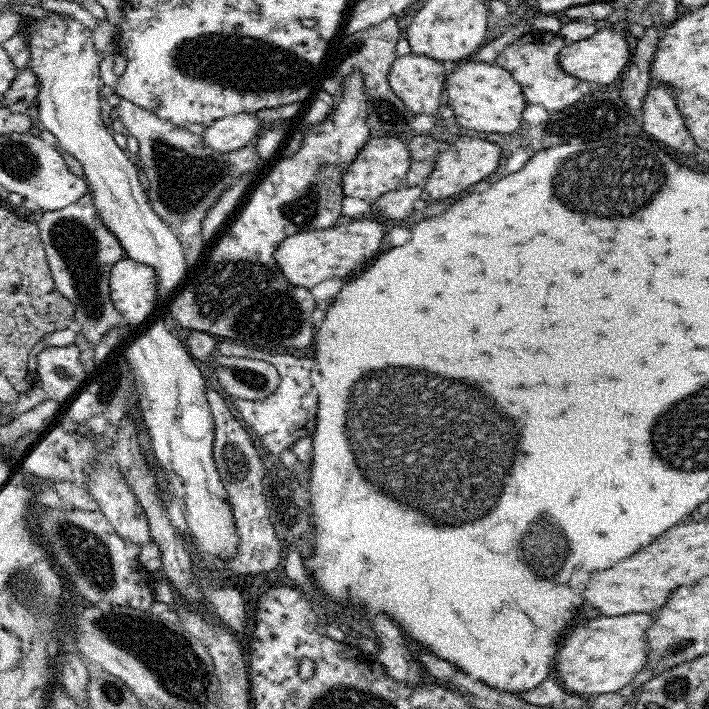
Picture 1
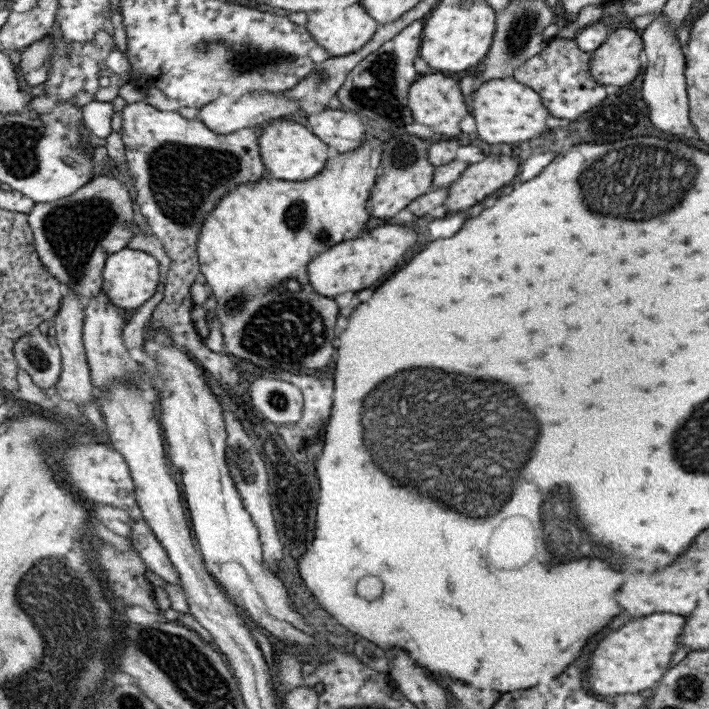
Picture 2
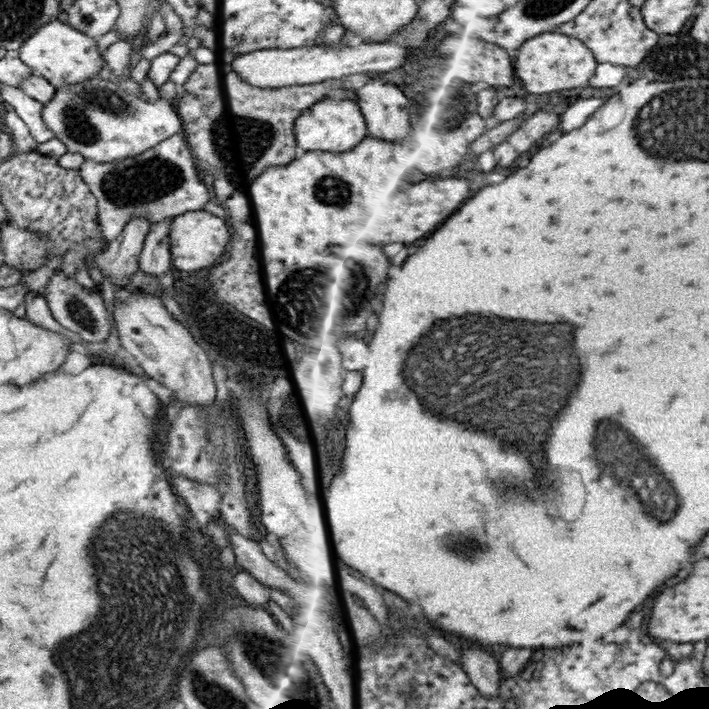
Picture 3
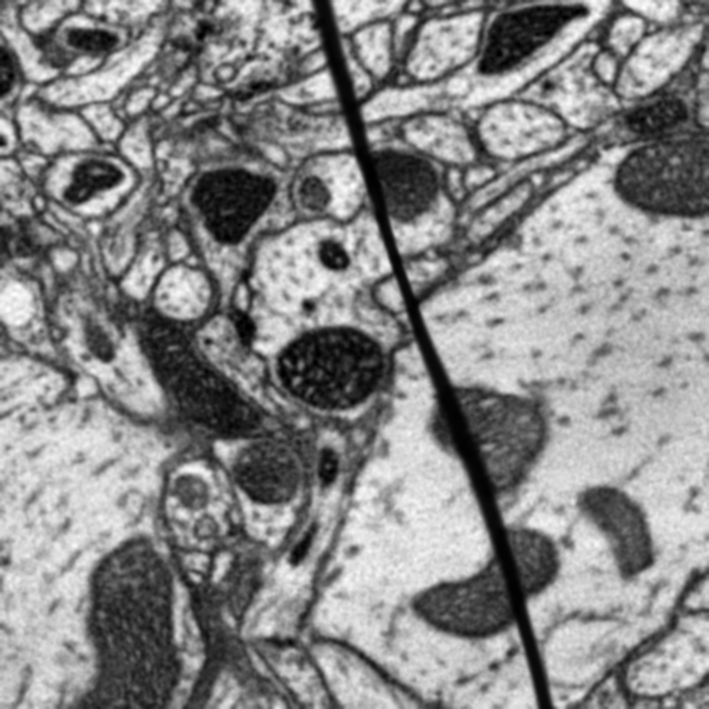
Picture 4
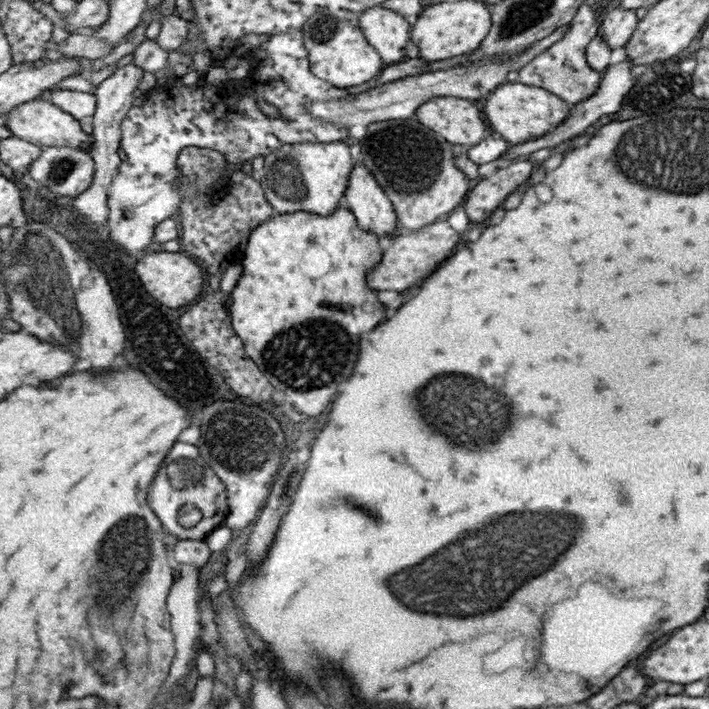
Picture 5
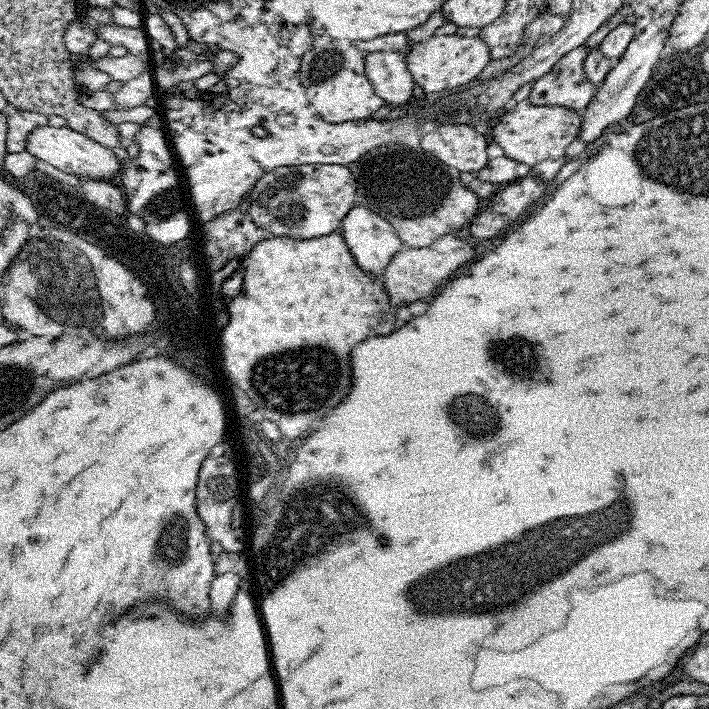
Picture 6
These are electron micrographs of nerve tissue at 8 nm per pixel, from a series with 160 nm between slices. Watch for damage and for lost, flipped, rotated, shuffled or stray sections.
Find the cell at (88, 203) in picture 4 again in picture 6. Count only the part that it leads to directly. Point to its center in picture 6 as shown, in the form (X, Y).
(103, 194)

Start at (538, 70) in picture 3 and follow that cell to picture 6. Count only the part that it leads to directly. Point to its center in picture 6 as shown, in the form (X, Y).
(532, 134)

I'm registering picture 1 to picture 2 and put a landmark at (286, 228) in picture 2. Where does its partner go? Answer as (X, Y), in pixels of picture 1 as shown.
(272, 218)

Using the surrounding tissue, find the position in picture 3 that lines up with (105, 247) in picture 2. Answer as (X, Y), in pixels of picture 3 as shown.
(154, 207)

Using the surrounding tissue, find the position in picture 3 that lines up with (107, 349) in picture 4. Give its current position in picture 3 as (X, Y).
(134, 301)

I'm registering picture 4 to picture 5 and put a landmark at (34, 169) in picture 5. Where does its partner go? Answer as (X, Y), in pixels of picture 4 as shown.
(67, 189)

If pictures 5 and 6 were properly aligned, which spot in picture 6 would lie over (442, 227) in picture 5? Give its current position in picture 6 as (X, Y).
(436, 240)

